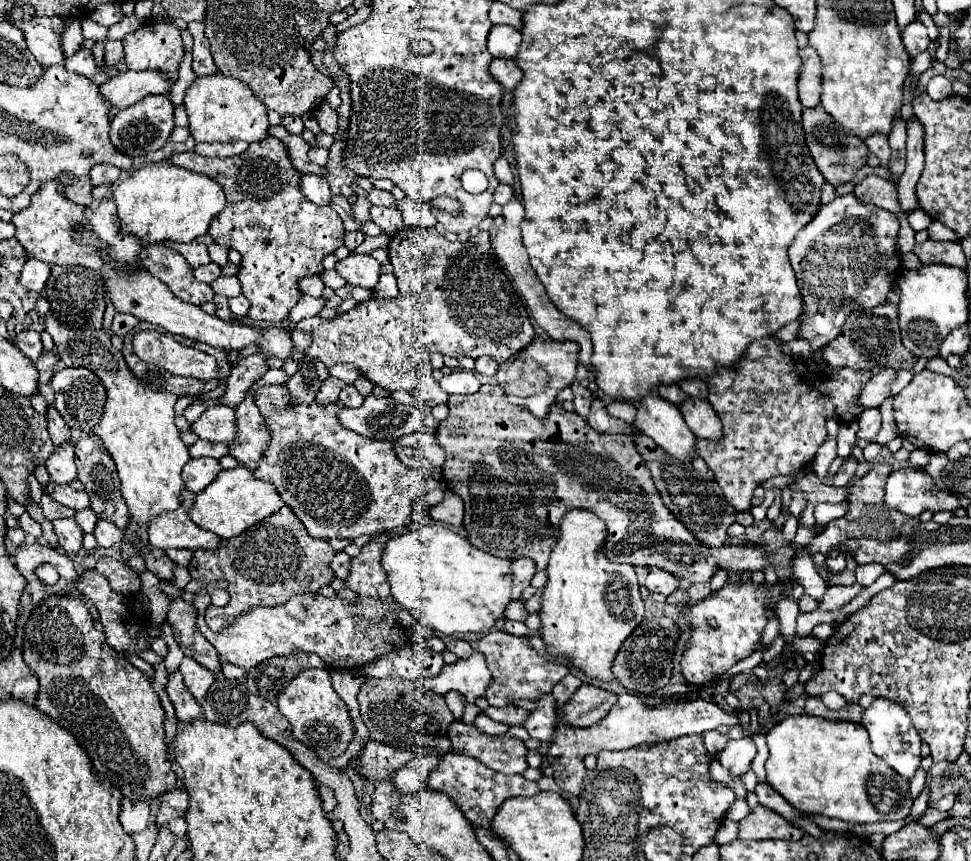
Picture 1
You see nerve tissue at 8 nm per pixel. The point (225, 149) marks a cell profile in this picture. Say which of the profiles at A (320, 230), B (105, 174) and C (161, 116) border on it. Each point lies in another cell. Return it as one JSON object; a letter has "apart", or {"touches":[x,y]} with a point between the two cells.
{"A":{"touches":[221,157]},"B":"apart","C":"apart"}

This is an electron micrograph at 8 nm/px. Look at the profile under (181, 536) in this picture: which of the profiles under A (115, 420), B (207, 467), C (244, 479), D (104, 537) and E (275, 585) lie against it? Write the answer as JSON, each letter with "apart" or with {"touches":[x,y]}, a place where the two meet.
{"A":{"touches":[167,510]},"B":{"touches":[190,490]},"C":{"touches":[199,526]},"D":"apart","E":{"touches":[207,549]}}

